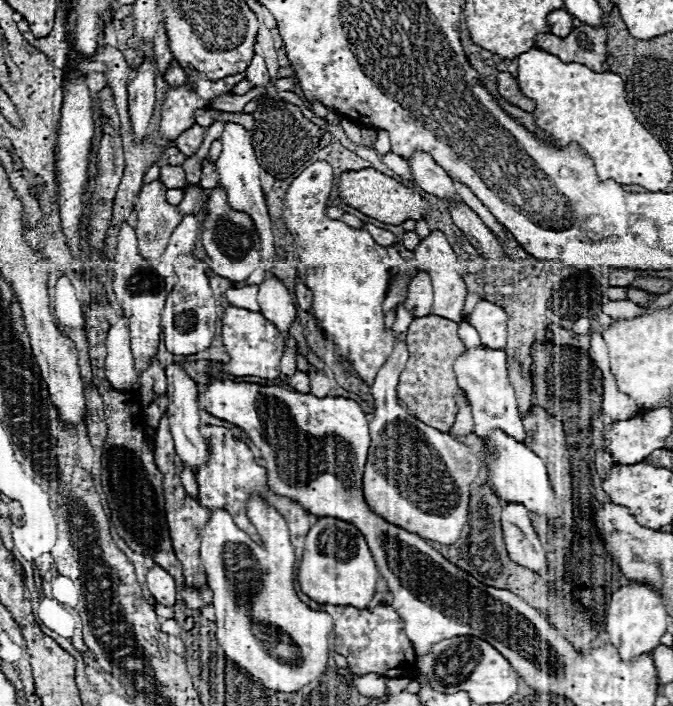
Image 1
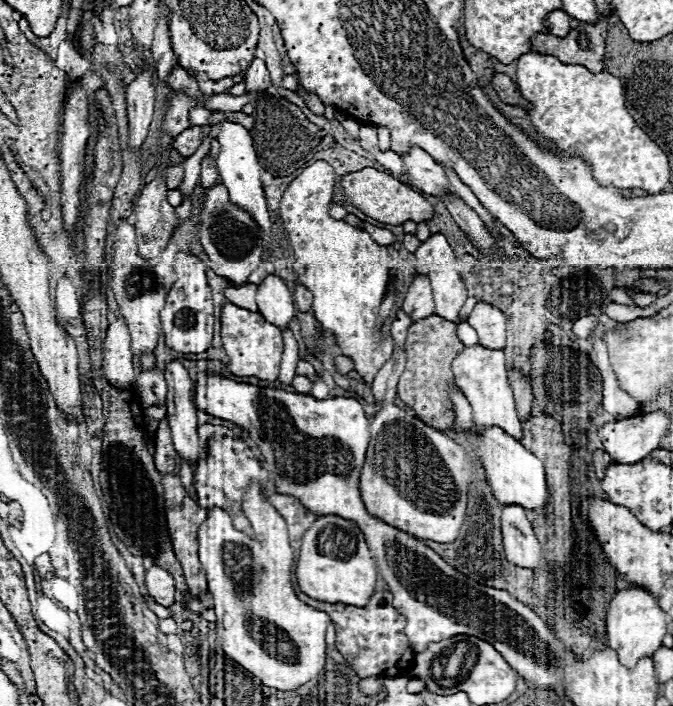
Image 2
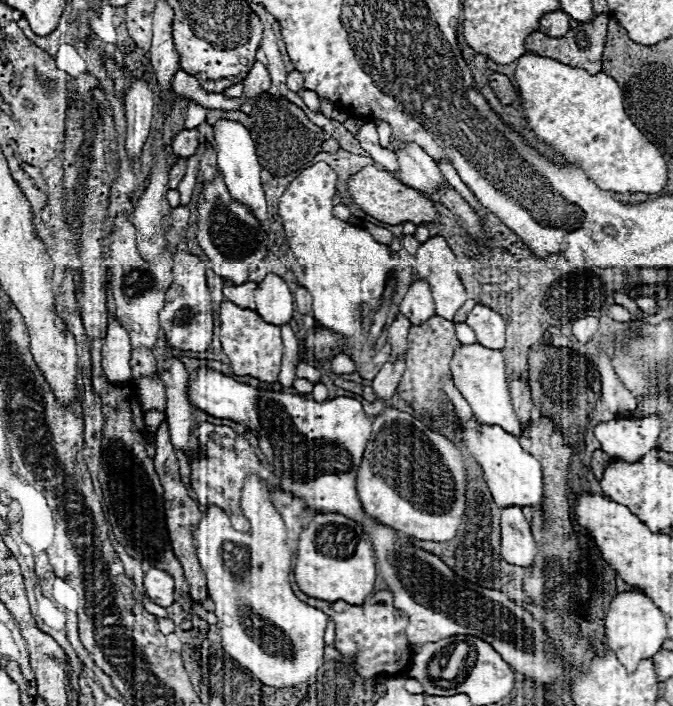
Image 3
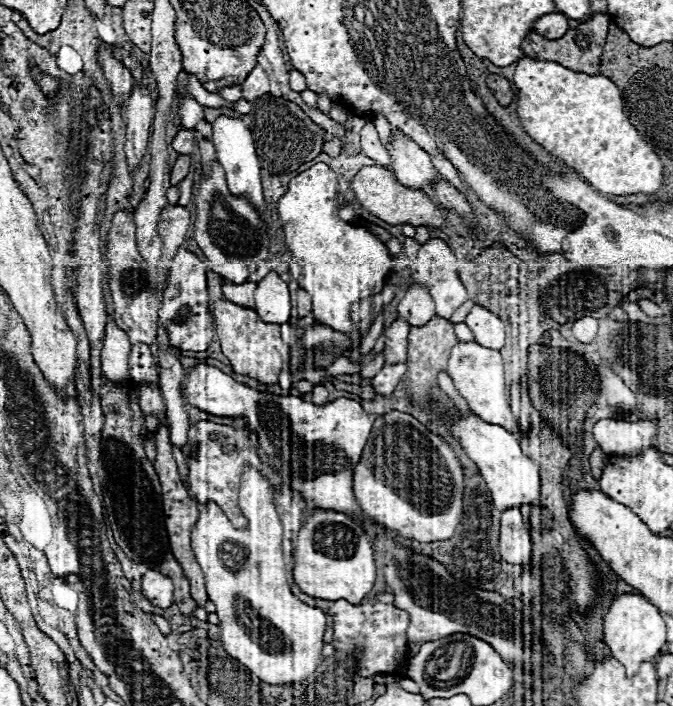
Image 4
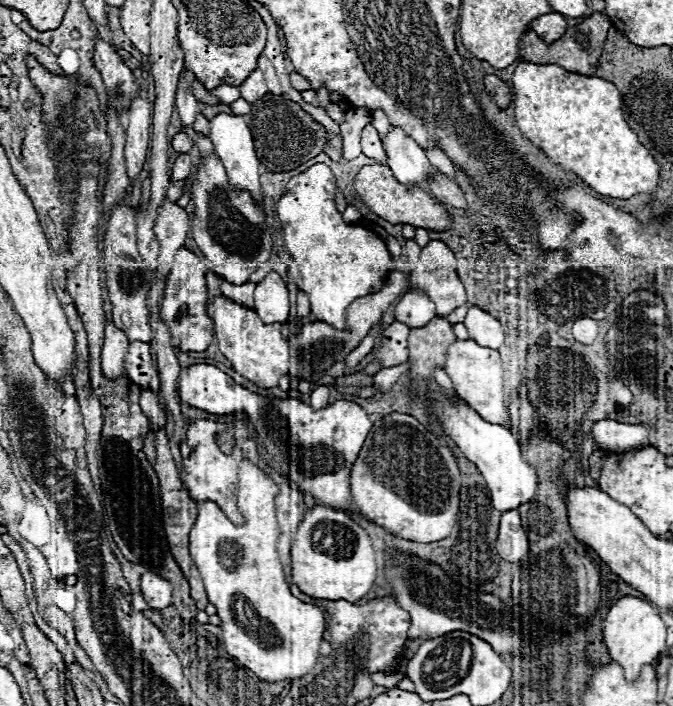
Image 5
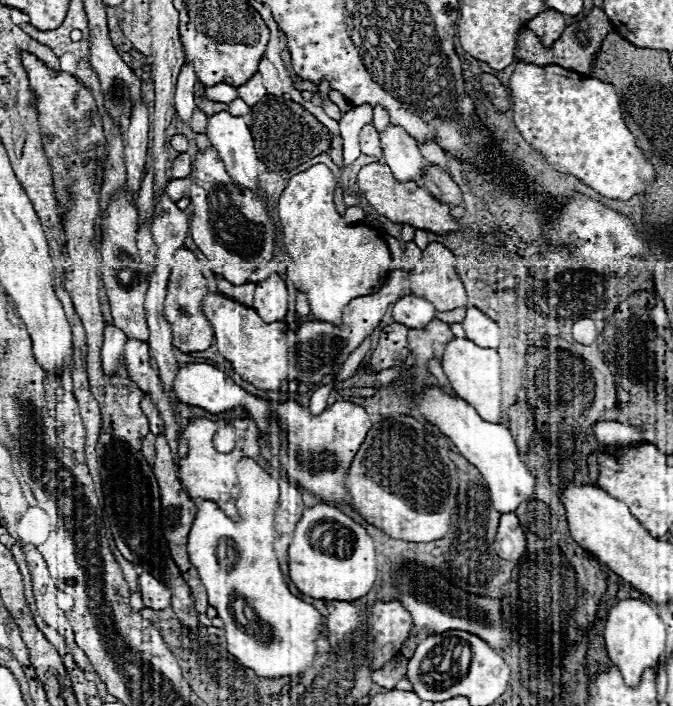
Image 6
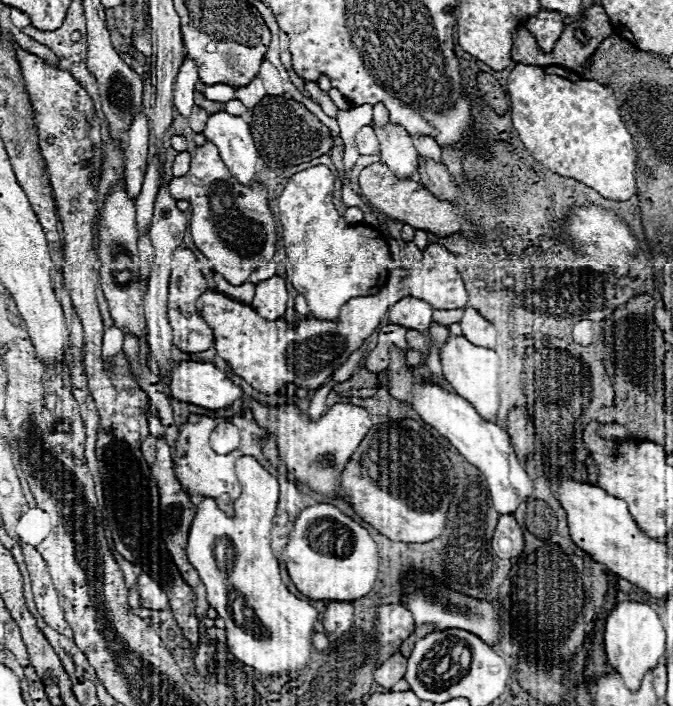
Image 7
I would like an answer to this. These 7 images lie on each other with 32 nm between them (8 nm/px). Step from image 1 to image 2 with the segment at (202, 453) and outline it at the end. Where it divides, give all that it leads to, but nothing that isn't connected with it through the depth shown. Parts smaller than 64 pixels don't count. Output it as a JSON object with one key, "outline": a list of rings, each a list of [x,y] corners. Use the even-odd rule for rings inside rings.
{"outline":[[[178,360],[166,364],[164,378],[166,378],[168,387],[166,402],[168,402],[168,422],[172,428],[174,448],[180,454],[180,458],[184,458],[188,464],[198,464],[206,456],[206,444],[198,436],[198,416],[196,416],[198,408],[194,404],[194,382],[190,380],[188,372],[184,370],[184,366]]]}

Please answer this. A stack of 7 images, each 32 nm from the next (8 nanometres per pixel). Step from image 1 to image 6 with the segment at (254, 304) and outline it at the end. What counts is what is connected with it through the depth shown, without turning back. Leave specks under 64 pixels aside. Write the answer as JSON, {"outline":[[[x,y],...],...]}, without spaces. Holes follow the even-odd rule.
{"outline":[[[216,276],[216,282],[218,282],[218,290],[222,296],[230,298],[230,300],[236,300],[244,306],[252,306],[252,298],[254,298],[254,282],[248,282],[248,284],[242,284],[242,286],[234,286],[234,284],[228,284],[222,276]]]}

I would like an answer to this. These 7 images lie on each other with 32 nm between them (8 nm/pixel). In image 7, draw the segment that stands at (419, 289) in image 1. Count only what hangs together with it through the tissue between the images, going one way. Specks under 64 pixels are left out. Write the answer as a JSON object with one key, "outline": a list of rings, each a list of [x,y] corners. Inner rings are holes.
{"outline":[[[406,296],[390,308],[390,320],[392,324],[428,332],[428,326],[432,322],[432,312],[434,308],[428,302],[414,296]]]}

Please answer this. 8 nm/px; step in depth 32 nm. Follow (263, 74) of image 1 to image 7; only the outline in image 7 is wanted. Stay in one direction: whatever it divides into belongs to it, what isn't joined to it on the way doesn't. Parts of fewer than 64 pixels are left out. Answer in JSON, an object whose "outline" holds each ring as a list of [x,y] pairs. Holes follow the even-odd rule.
{"outline":[[[256,76],[250,84],[242,86],[236,90],[236,98],[246,106],[246,108],[254,108],[262,98],[266,96],[266,90],[262,86],[262,80],[260,76]]]}

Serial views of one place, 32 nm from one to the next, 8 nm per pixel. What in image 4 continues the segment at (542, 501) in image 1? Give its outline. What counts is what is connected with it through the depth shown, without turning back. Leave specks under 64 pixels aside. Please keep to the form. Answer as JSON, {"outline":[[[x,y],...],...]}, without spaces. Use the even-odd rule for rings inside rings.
{"outline":[[[456,410],[446,412],[450,414],[448,426],[452,426],[454,438],[462,444],[464,452],[478,464],[482,478],[492,492],[494,506],[504,508],[520,508],[522,504],[540,504],[540,468],[538,464],[528,458],[518,444],[518,436],[504,430],[496,424],[486,424],[474,414],[460,416]]]}

